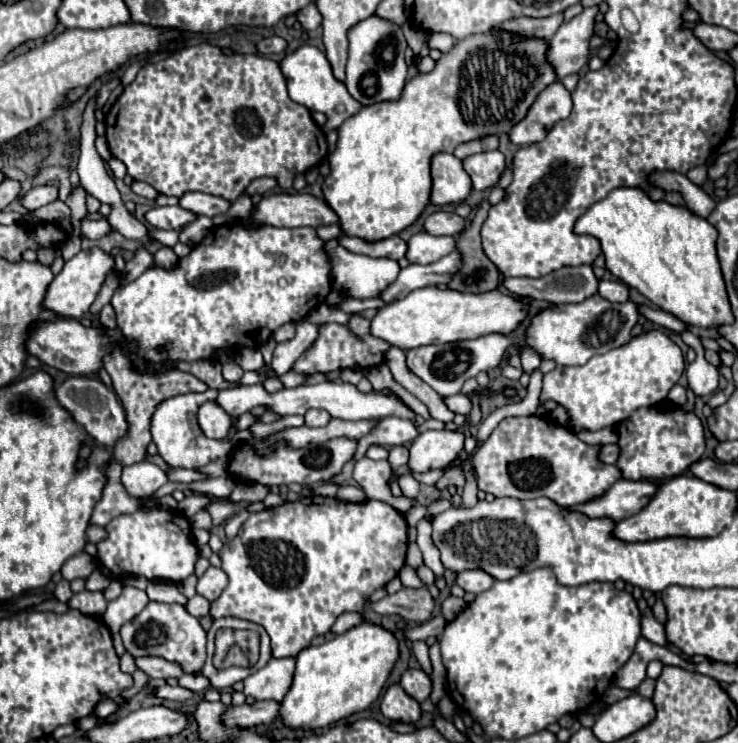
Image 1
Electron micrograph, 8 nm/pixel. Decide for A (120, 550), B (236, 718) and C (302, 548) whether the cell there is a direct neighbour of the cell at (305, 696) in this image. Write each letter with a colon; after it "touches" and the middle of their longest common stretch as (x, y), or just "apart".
A: apart
B: touches (278, 712)
C: touches (302, 649)

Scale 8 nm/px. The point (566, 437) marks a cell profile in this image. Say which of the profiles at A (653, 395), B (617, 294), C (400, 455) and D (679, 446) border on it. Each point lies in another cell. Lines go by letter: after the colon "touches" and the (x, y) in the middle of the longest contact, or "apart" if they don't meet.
A: touches (571, 430)
B: apart
C: apart
D: touches (619, 470)

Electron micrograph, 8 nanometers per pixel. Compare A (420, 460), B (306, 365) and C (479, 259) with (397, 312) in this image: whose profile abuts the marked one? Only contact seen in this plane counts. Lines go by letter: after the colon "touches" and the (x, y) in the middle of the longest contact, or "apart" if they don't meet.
A: apart
B: touches (377, 337)
C: touches (470, 292)

